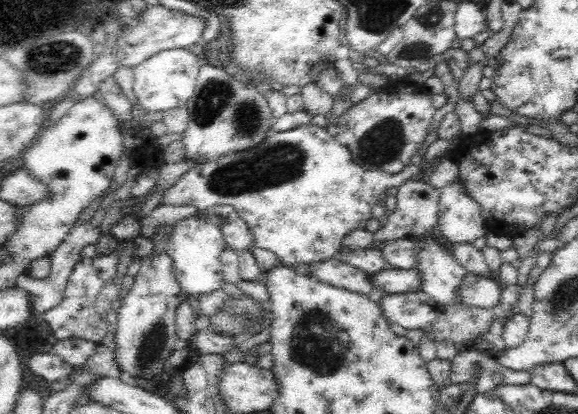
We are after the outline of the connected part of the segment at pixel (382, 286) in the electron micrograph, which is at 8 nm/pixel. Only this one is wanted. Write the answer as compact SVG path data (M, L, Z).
M384 268L378 273L370 274L373 286L386 295L417 292L421 281L414 269Z

